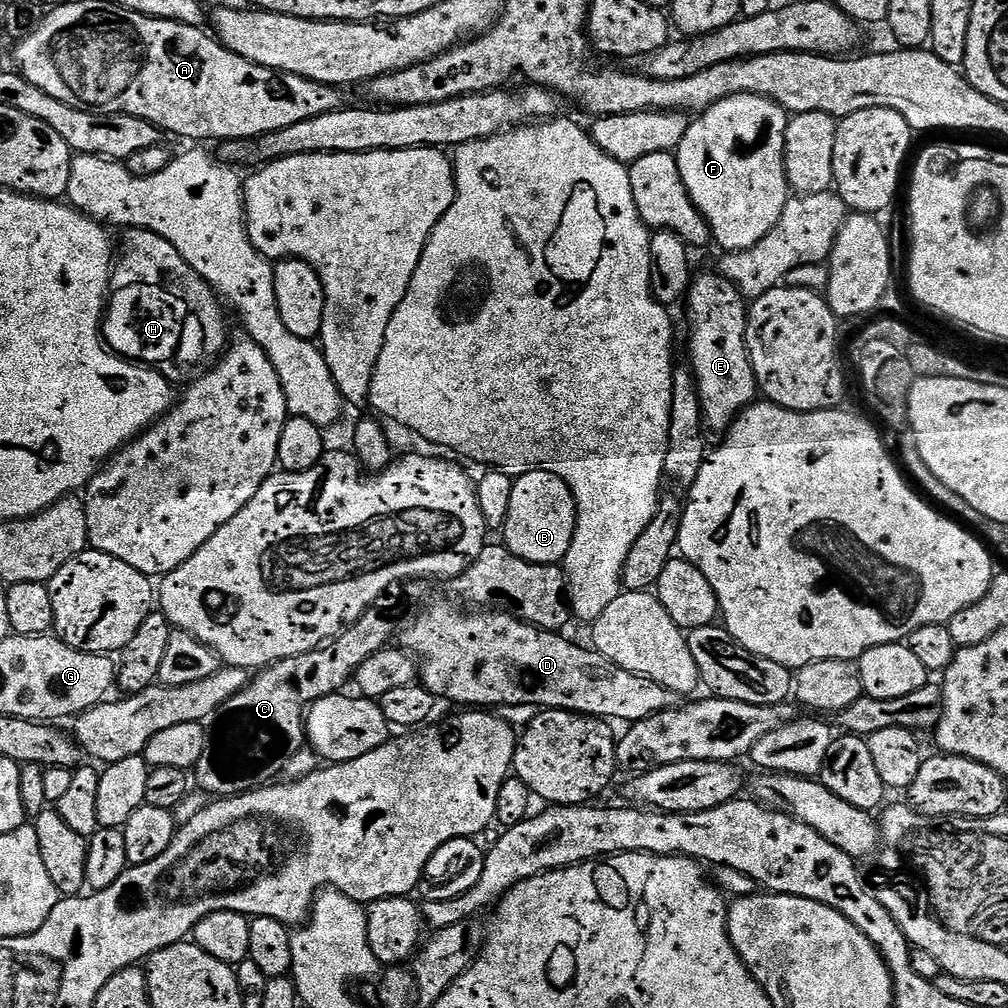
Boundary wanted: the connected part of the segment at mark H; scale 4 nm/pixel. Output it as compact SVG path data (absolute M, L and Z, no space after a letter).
M129 227L127 229L128 237L124 240L124 257L117 259L115 261L113 270L112 270L112 283L110 285L111 288L111 296L106 304L106 317L102 326L102 334L106 339L106 343L111 349L111 351L115 352L117 355L123 356L125 359L129 359L133 362L141 362L144 364L153 364L160 365L160 362L164 362L166 360L171 361L176 354L176 350L179 346L179 340L181 340L181 332L183 332L183 324L185 324L185 318L187 318L188 314L188 302L186 302L186 293L184 289L184 280L182 280L182 276L188 276L188 284L196 284L196 290L202 290L202 288L198 288L198 274L197 271L194 271L193 268L189 268L188 263L184 258L182 258L182 254L178 254L178 250L174 250L174 246L170 246L170 242L166 242L166 238L162 238L157 234L157 232L146 231L143 228L134 228Z

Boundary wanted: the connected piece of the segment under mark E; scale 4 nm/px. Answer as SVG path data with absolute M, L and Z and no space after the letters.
M704 272L701 276L699 273L688 289L686 305L688 320L692 323L688 356L692 359L690 367L700 392L705 429L709 433L724 434L732 427L732 421L757 399L758 385L744 341L748 321L746 301L736 285L725 276L712 272Z

